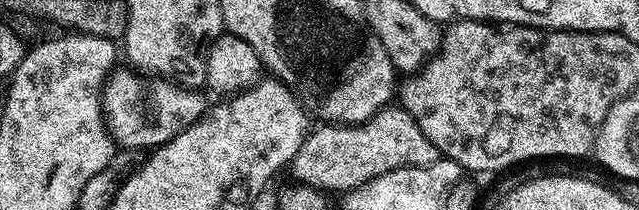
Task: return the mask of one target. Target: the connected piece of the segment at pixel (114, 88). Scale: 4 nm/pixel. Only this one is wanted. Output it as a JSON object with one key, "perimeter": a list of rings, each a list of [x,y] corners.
{"perimeter":[[[132,68],[120,69],[113,69],[102,87],[104,125],[117,147],[140,152],[163,146],[178,136],[178,132],[193,126],[206,113],[199,89],[181,86],[161,76],[145,76]]]}

